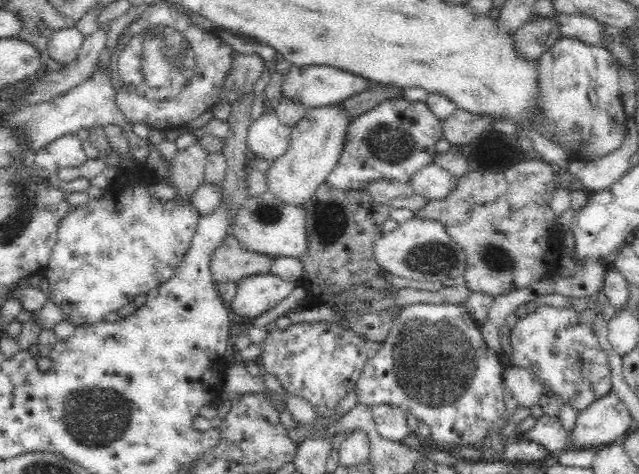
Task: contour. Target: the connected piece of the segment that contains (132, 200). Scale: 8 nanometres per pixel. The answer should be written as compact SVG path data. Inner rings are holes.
M136 163L132 168L118 167L116 180L113 185L101 190L100 199L89 198L89 202L73 207L65 218L61 218L58 240L43 274L49 279L53 291L51 301L59 305L65 319L77 327L99 323L107 314L133 303L135 296L147 295L169 282L191 247L201 218L199 213L187 199L156 198L150 189L158 178L146 167L146 163Z

